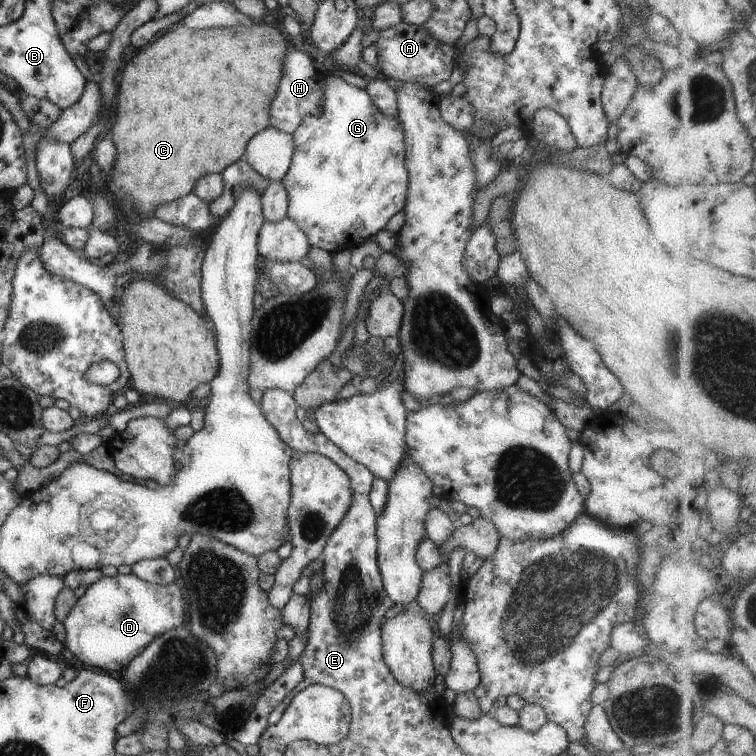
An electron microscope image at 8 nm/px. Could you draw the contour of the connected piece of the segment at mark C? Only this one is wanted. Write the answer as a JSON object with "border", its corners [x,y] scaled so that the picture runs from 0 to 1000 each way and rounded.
{"border":[[[347,28],[335,29],[328,34],[311,34],[311,37],[284,36],[269,40],[253,40],[238,33],[233,38],[220,40],[208,52],[201,50],[197,58],[194,57],[183,65],[183,70],[179,70],[161,90],[163,97],[152,126],[155,140],[151,156],[147,156],[148,163],[144,172],[152,197],[152,214],[147,220],[144,233],[138,237],[140,238],[139,246],[147,254],[149,280],[160,283],[160,291],[165,291],[171,299],[184,296],[187,291],[196,288],[210,270],[234,265],[254,254],[259,238],[263,238],[267,233],[276,229],[291,229],[299,220],[321,209],[327,187],[344,172],[356,168],[356,138],[366,124],[366,112],[372,101],[372,82],[374,82],[374,77],[377,77],[382,65],[382,57],[369,40]]]}

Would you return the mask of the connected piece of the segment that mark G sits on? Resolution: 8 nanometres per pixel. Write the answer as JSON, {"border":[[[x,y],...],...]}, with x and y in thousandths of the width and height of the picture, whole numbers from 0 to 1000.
{"border":[[[434,95],[429,98],[422,143],[421,152],[401,153],[401,161],[388,175],[385,214],[370,242],[381,259],[380,287],[403,310],[410,327],[440,336],[464,332],[507,303],[512,291],[536,270],[540,233],[530,163],[507,153],[481,119]]]}

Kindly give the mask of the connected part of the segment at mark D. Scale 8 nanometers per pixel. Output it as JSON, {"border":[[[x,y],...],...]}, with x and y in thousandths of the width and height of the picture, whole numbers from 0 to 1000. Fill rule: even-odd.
{"border":[[[175,757],[134,762],[114,775],[111,786],[101,792],[82,820],[85,857],[112,881],[131,884],[136,890],[155,889],[165,884],[205,841],[239,828],[246,815],[245,799],[241,774],[235,769],[202,772]]]}

